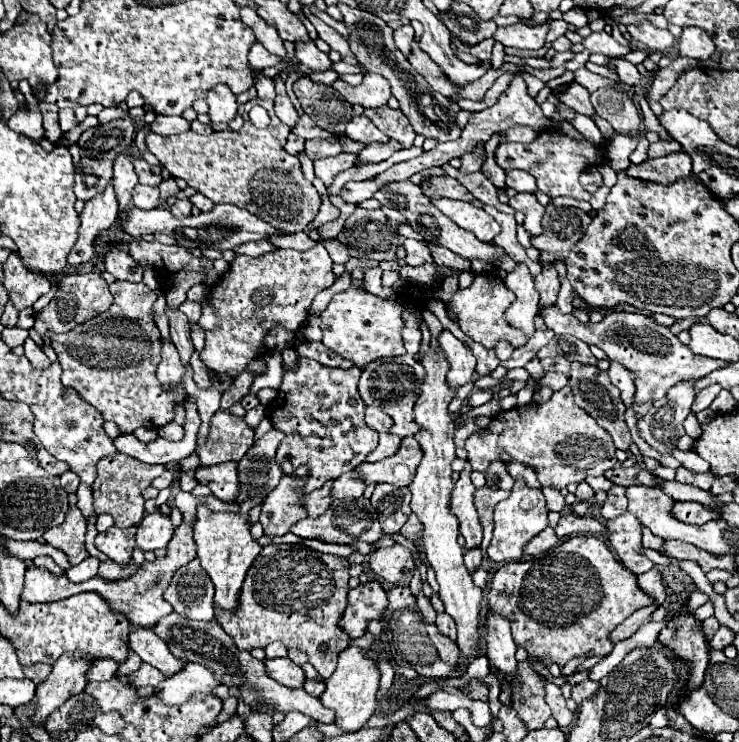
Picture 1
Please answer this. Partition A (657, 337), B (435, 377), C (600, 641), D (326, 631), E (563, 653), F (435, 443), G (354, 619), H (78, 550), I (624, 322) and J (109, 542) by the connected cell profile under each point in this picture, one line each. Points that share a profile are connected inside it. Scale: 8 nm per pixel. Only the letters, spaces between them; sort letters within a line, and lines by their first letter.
A I
B F
C E
D
G
H
J

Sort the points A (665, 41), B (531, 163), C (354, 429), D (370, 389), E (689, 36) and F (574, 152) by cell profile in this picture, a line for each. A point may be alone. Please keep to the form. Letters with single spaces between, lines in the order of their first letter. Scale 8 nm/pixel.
A
B F
C
D
E

